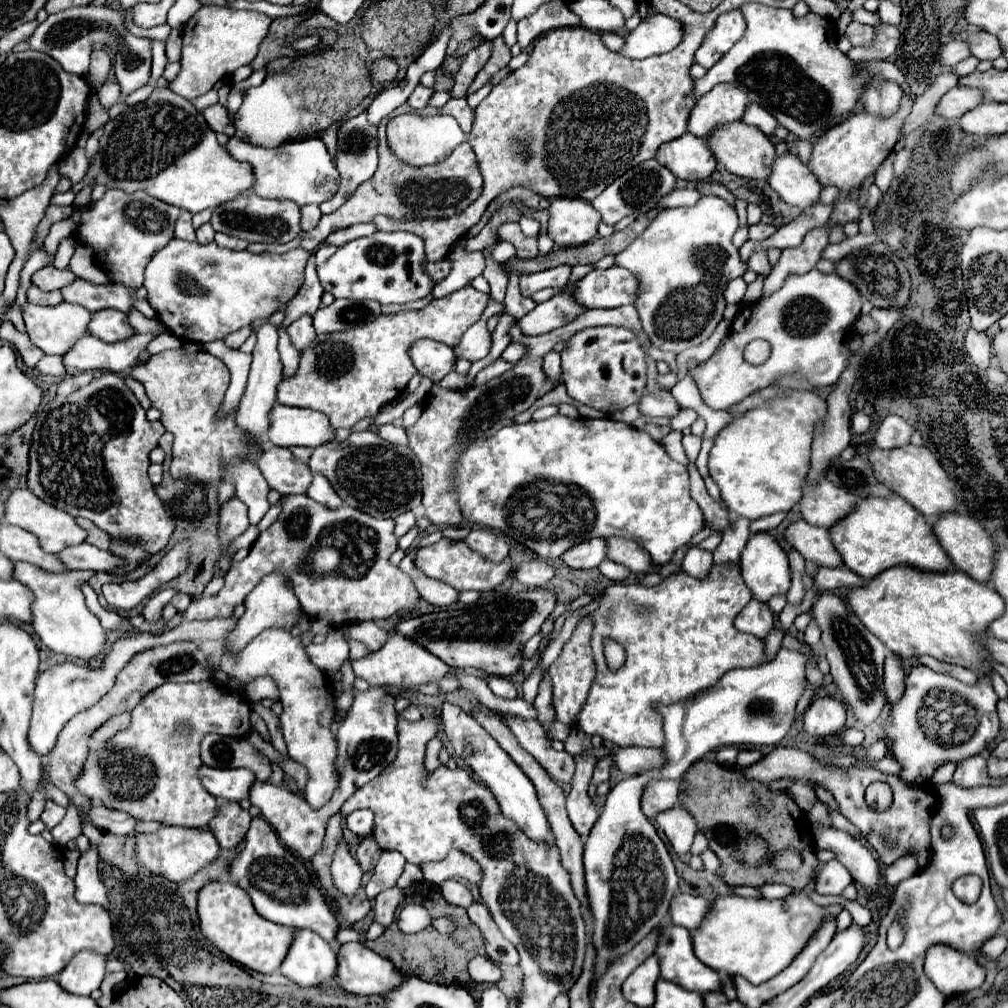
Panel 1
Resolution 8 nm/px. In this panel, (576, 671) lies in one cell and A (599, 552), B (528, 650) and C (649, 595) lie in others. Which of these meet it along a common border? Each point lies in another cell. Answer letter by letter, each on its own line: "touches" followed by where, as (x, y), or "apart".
A: apart
B: apart
C: touches (596, 667)

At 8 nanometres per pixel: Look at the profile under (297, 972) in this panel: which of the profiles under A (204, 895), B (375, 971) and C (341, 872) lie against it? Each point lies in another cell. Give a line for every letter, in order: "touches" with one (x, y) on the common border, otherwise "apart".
A: touches (287, 950)
B: touches (336, 963)
C: apart

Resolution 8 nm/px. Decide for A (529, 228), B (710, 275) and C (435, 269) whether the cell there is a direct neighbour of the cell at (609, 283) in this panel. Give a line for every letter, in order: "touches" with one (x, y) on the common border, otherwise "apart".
A: apart
B: touches (633, 277)
C: apart

